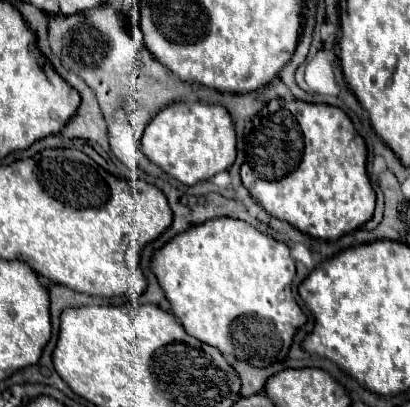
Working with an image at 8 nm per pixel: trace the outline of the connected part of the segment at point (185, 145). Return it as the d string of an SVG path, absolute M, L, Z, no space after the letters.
M174 102L160 110L142 136L144 156L182 184L208 180L228 170L236 160L236 130L228 110L220 104Z

